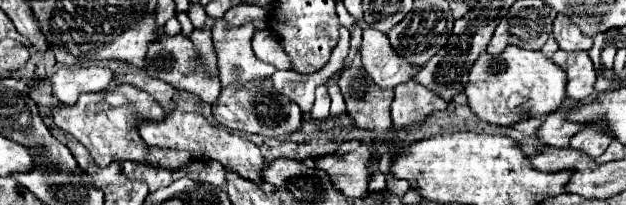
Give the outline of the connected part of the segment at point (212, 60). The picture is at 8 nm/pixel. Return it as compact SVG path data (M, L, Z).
M208 17L204 27L200 29L194 29L194 33L190 35L190 41L194 43L194 47L198 49L200 53L200 59L202 59L202 65L206 67L208 73L216 73L218 71L218 65L216 65L216 53L214 53L214 45L212 45L212 27L214 27L216 19L214 17Z

